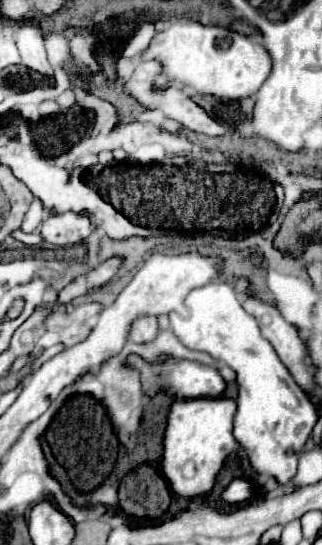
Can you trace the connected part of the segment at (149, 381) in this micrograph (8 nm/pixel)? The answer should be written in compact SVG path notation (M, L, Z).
M132 355L128 359L128 363L140 371L144 391L148 391L152 387L164 387L170 393L174 393L174 397L194 399L194 397L220 397L222 391L224 391L224 387L226 387L224 379L220 377L220 373L214 367L200 365L200 363L194 363L194 361L174 361L174 359L166 359L166 361L160 361L156 365L150 365L150 363L142 361L140 357Z

